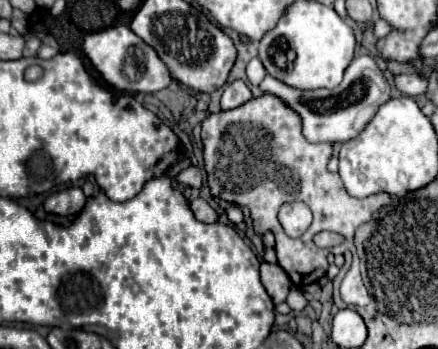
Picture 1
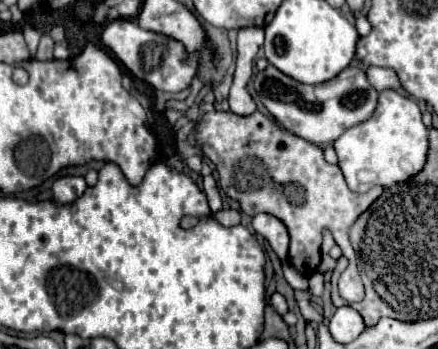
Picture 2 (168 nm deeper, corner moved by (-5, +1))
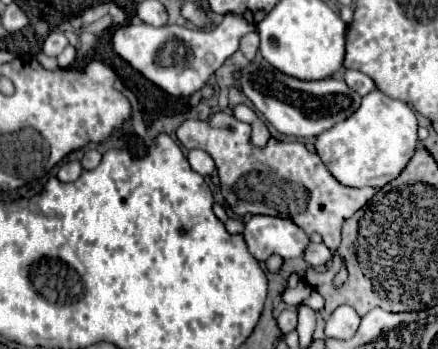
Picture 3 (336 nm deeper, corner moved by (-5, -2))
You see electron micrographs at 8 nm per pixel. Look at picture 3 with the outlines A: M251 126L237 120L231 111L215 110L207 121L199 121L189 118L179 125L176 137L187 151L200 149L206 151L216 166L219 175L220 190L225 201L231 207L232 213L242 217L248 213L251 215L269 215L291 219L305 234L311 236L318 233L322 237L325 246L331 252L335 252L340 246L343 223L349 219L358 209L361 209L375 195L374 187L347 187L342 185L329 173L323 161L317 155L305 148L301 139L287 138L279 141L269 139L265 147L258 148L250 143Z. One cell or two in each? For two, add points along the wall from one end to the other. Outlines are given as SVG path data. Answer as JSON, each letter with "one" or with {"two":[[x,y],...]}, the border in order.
{"A":"one"}

